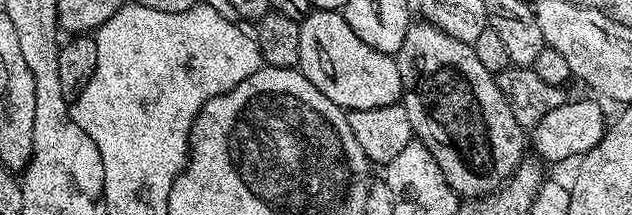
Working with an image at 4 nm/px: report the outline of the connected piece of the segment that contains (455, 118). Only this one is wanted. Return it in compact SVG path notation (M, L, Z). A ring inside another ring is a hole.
M427 21L413 22L409 26L406 33L406 41L402 45L402 49L397 51L394 58L400 76L402 77L402 102L406 109L406 117L410 117L410 125L412 126L412 134L422 145L426 145L426 149L430 149L430 153L434 157L434 161L438 161L438 169L442 169L442 177L446 177L446 181L450 185L450 189L454 189L456 194L464 199L477 199L483 195L489 195L492 191L499 189L509 177L516 172L516 167L521 159L526 155L526 131L518 125L518 121L514 117L514 113L510 109L510 105L506 101L506 97L502 93L497 76L490 69L486 69L486 65L482 65L482 61L478 61L478 53L475 46L470 43L458 41L452 35L447 35L441 27L435 27L434 24Z

